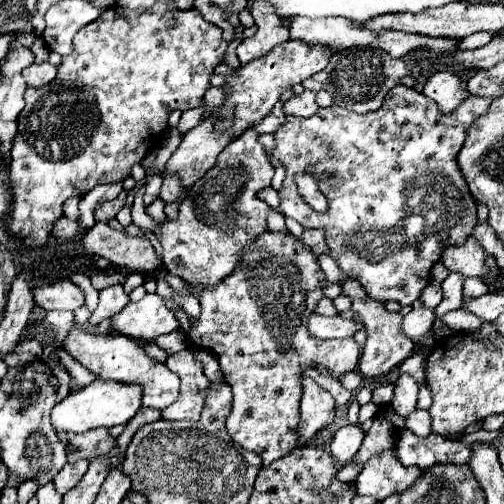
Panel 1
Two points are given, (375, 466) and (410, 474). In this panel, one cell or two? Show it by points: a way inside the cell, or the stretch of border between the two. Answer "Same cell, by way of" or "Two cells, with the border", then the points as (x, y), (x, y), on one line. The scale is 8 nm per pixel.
Same cell, by way of (409, 476)

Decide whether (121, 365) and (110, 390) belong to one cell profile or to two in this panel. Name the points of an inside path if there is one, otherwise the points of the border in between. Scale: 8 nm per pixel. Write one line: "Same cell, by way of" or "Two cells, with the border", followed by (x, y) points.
Two cells, with the border (95, 378), (101, 378), (101, 380), (114, 380), (133, 384), (140, 384), (142, 406)

